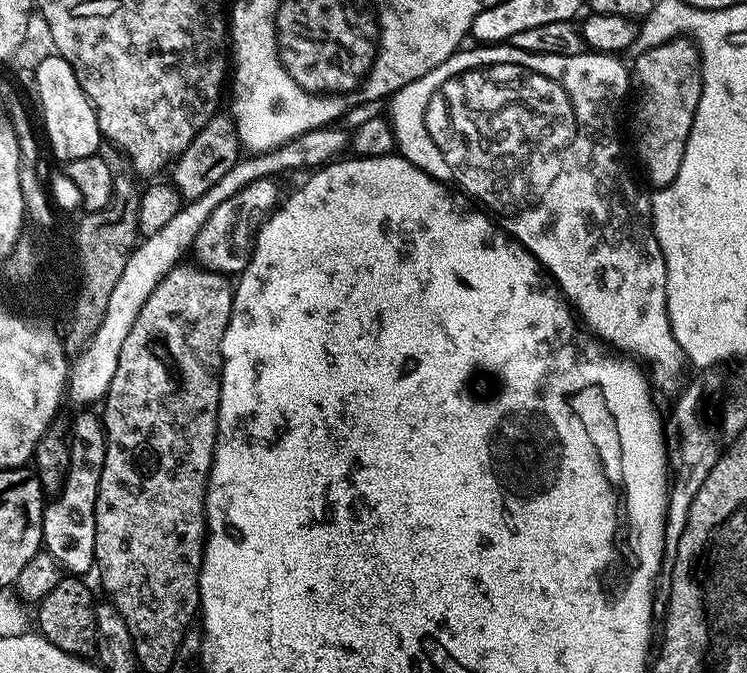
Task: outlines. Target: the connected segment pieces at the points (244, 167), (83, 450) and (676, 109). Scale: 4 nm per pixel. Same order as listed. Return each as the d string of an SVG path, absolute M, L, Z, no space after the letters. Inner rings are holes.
M329 126L327 128L315 128L270 152L259 152L247 155L236 161L206 194L198 198L181 203L178 214L162 226L162 230L154 230L154 234L143 237L136 247L128 253L126 270L122 270L122 278L114 285L114 291L110 293L110 303L106 305L106 318L102 318L102 326L98 326L96 333L90 338L90 342L71 361L68 370L68 382L66 396L70 401L80 406L99 405L110 390L110 382L114 378L114 370L118 370L118 354L122 354L122 342L126 342L126 334L130 334L130 326L134 326L134 318L146 306L146 298L154 294L158 282L170 274L172 268L177 267L189 254L198 238L198 230L206 226L206 218L226 202L226 198L234 198L238 190L250 186L250 182L259 180L271 180L280 178L283 172L296 172L299 168L315 170L331 164L337 158L343 157L344 152L350 148L350 132L344 126Z
M84 410L80 417L72 424L72 436L70 435L70 443L68 449L70 450L70 466L67 472L64 474L64 485L60 488L59 492L55 493L47 501L46 507L43 514L43 551L51 556L52 560L59 565L65 573L71 574L77 578L87 577L87 572L93 571L96 555L94 554L94 534L96 533L96 499L98 498L98 482L102 478L102 466L104 465L104 425L102 423L101 417L99 415L91 416L91 411Z
M677 38L667 40L653 48L645 48L640 57L630 68L630 80L634 85L634 100L636 96L636 128L640 131L640 141L636 148L644 159L644 168L653 180L653 185L663 186L678 178L678 166L682 166L682 158L686 150L686 142L690 134L690 126L694 122L694 114L698 110L698 98L702 94L702 66L700 64L700 49L691 39Z

